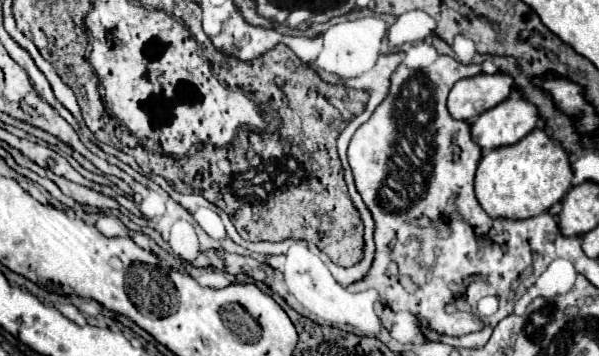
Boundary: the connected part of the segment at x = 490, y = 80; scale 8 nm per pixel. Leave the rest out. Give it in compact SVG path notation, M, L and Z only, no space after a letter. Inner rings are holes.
M479 73L475 77L461 79L453 85L449 93L449 99L447 99L449 113L455 119L473 123L483 111L507 99L513 87L515 87L513 77L505 73L495 73L495 75Z

